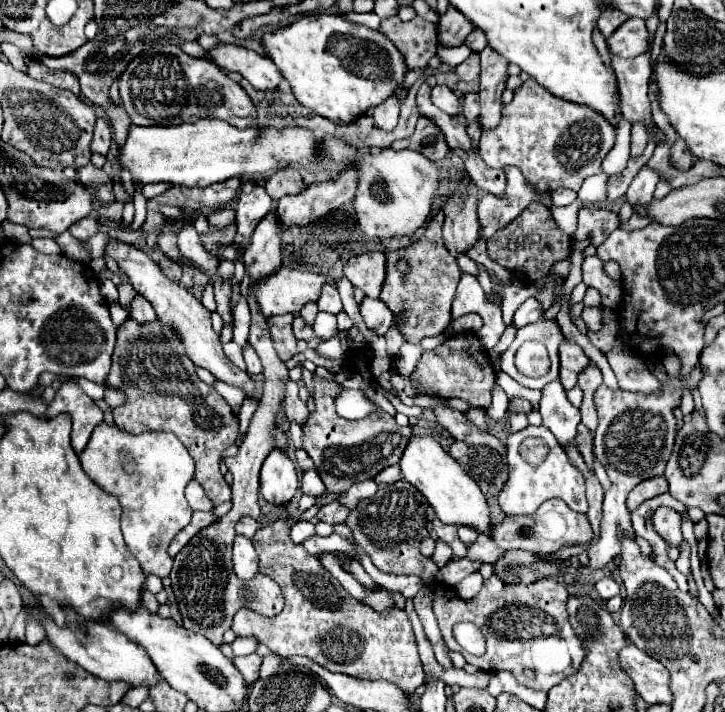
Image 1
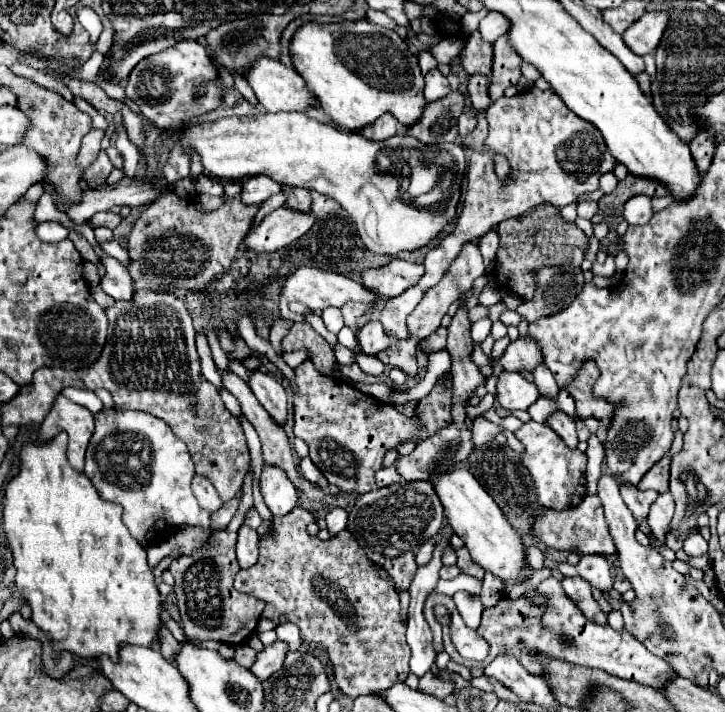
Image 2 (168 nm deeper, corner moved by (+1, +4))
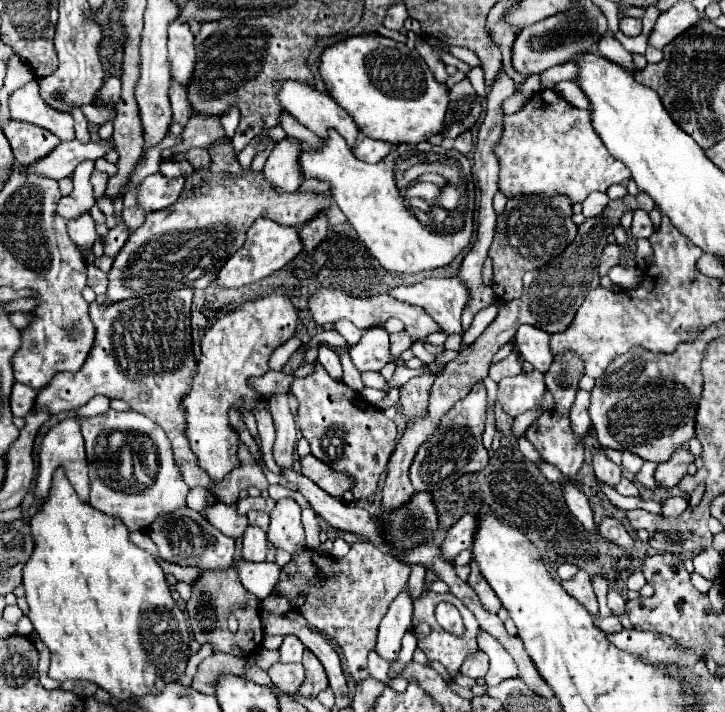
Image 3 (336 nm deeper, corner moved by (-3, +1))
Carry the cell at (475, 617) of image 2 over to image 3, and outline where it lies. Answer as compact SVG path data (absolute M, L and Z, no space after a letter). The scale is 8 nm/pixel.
M479 630L477 636L479 636L477 638L479 648L483 652L487 652L487 656L491 660L491 668L489 668L489 672L485 676L485 682L495 686L495 684L499 684L499 682L503 682L507 678L519 678L519 668L517 668L515 660L511 656L507 656L505 648L485 630Z

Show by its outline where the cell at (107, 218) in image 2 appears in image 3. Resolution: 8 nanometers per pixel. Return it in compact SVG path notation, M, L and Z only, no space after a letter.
M135 206L135 208L125 208L125 212L121 214L121 220L129 226L129 230L133 232L135 228L139 228L139 224L143 224L143 216L145 216L145 210Z

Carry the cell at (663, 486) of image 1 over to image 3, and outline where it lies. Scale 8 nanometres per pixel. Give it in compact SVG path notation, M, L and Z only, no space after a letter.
M675 450L675 454L667 460L667 462L661 462L655 470L655 482L669 490L673 486L679 484L679 480L687 474L687 464L693 462L693 456L691 452L687 450Z

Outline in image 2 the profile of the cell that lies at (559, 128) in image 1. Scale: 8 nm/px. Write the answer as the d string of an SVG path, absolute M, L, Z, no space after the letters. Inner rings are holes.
M531 87L517 93L515 97L501 97L487 109L487 119L489 135L483 143L483 151L473 151L469 159L465 203L461 217L457 217L453 223L453 233L447 233L445 239L427 253L427 273L423 279L403 295L389 299L383 311L361 315L357 319L357 329L361 329L369 319L375 319L383 323L383 329L389 337L405 339L409 335L405 325L407 315L419 305L423 293L443 279L447 265L459 255L463 243L475 241L493 225L511 217L519 217L537 205L551 203L555 207L565 207L569 203L577 203L583 193L599 189L599 177L613 171L617 165L615 157L607 153L607 145L599 129L571 113L571 109L563 105L555 91L541 91ZM495 155L503 155L509 161L511 171L507 179L499 179L495 175Z

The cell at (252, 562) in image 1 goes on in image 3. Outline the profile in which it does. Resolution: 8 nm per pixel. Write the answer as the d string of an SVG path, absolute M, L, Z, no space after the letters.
M249 526L243 532L243 558L249 562L263 562L267 552L267 534L261 528Z

